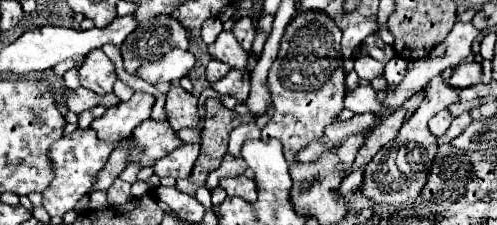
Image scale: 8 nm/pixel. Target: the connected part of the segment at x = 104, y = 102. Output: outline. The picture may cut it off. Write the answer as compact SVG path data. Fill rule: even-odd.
M77 88L75 92L65 90L65 102L67 102L67 108L71 112L81 114L81 112L93 108L93 106L105 106L105 108L115 106L119 102L119 98L113 92L99 96L99 94L91 92L91 90L87 90L87 88Z

